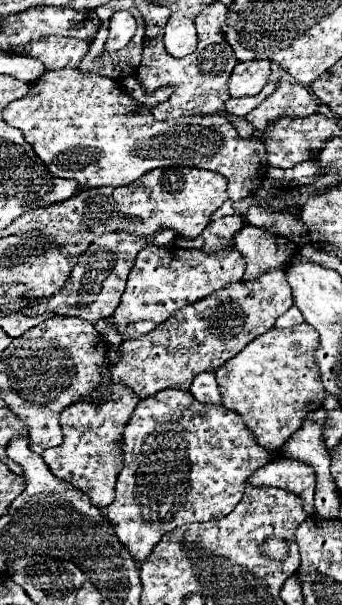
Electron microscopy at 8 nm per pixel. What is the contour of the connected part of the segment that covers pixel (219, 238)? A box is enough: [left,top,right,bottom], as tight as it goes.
[176,215,244,253]

